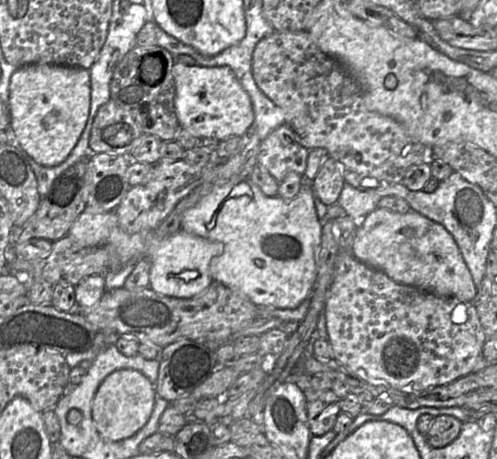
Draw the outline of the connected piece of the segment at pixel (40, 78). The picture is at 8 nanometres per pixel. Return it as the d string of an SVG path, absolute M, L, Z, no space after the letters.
M33 63L14 70L8 88L9 127L16 140L37 163L53 167L62 163L76 145L85 127L90 109L89 69L75 65Z

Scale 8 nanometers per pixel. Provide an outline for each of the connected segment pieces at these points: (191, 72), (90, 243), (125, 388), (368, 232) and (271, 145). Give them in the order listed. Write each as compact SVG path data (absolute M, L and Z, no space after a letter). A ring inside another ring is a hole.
M173 55L172 74L175 81L175 111L179 124L198 138L216 138L219 141L232 136L241 137L254 122L251 99L228 66L187 65Z
M83 210L71 225L68 235L84 247L105 247L109 253L108 271L116 271L131 261L148 257L151 260L149 288L158 294L176 298L192 298L207 288L213 281L209 272L210 261L223 252L221 242L182 230L165 238L158 237L153 230L126 233L120 227L114 210L103 213Z
M120 369L109 374L98 387L92 403L92 420L100 436L108 441L133 436L149 420L155 397L154 384L140 371Z
M375 208L359 223L351 253L396 283L467 302L473 302L477 296L472 275L453 236L440 223L412 209L400 214Z
M282 124L260 143L257 163L281 182L289 172L304 175L309 150L298 143L293 130Z

